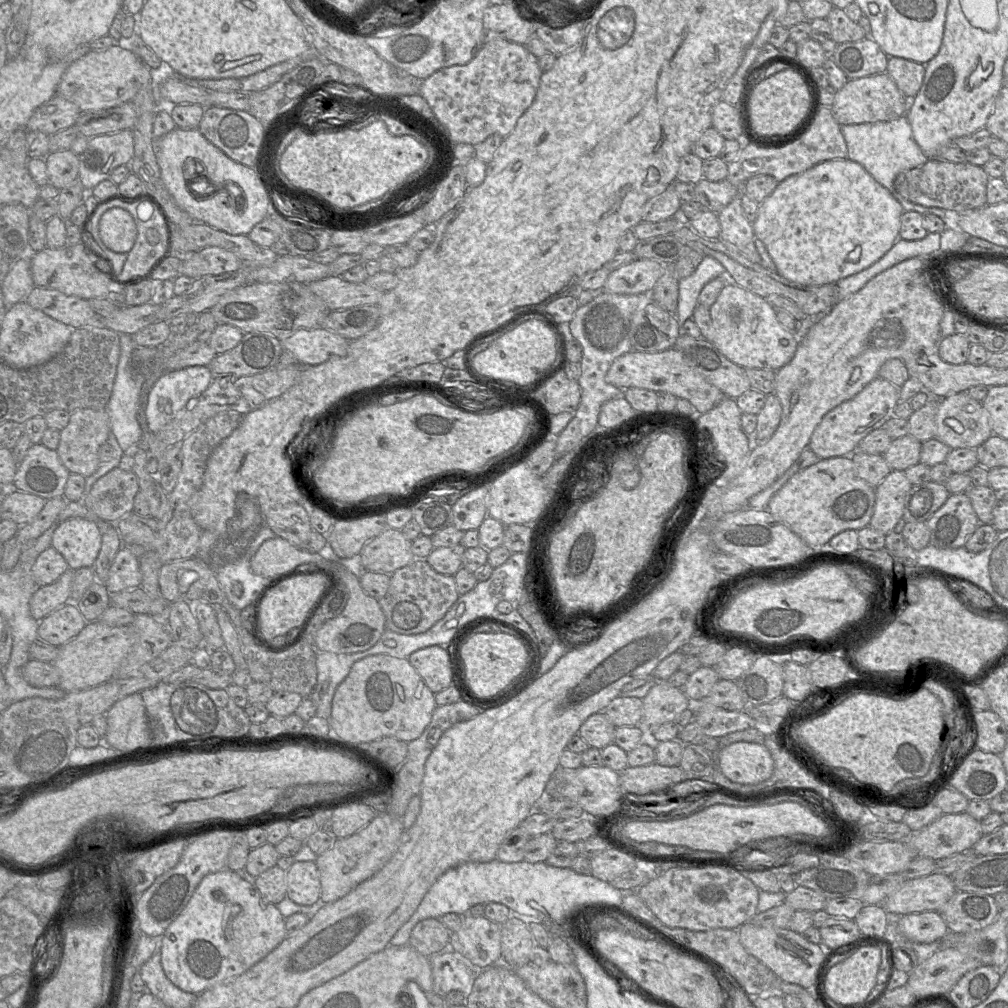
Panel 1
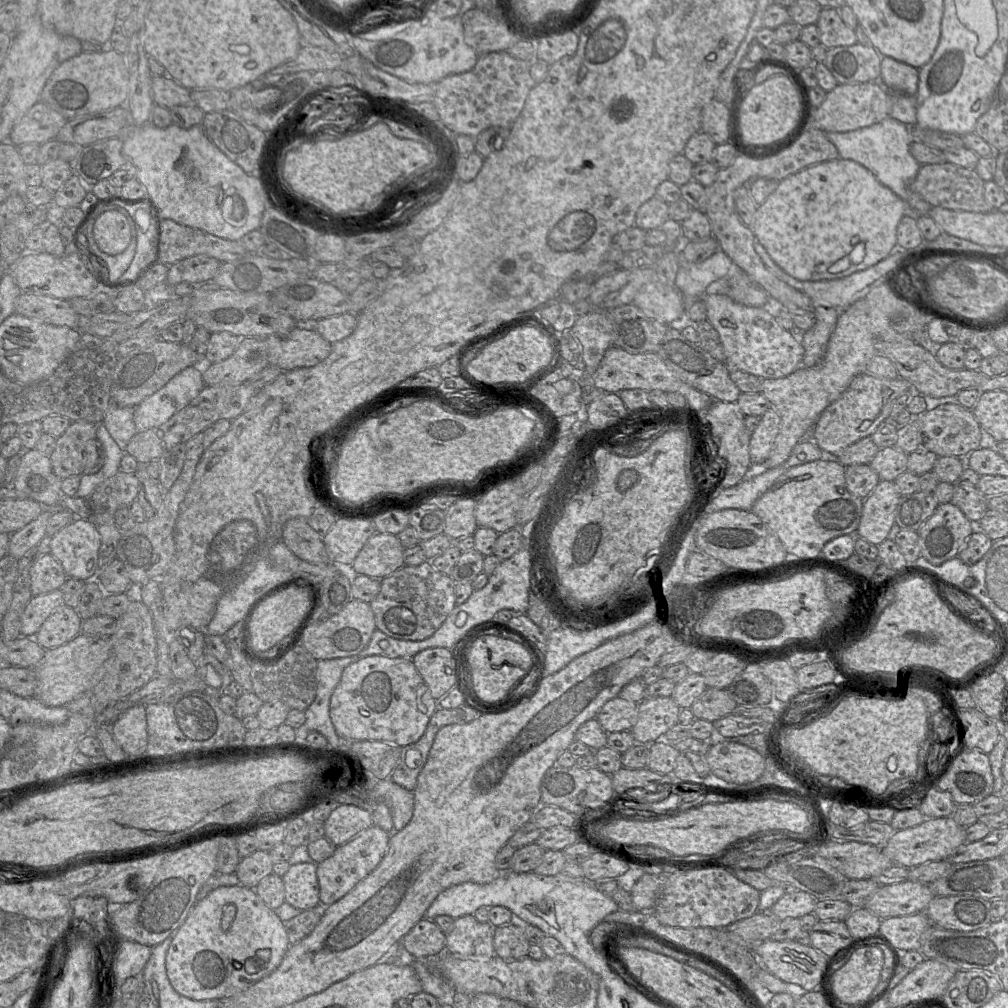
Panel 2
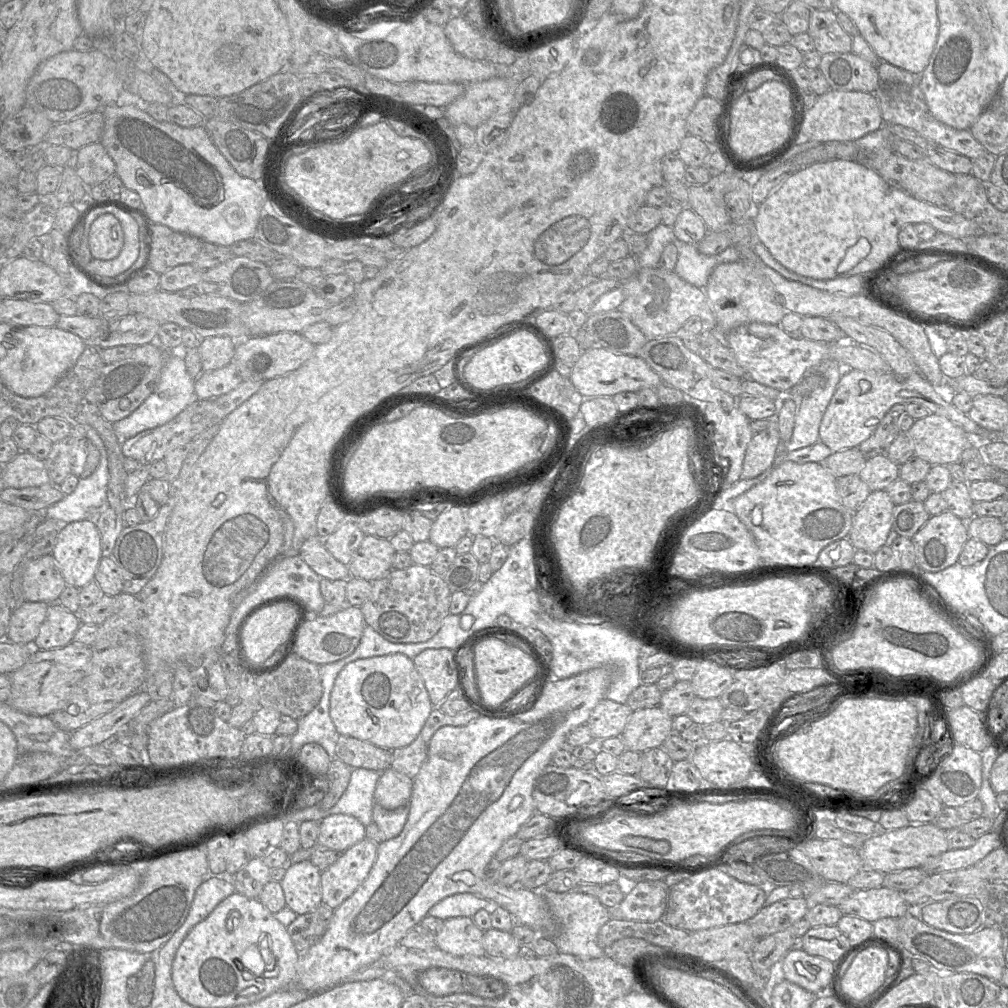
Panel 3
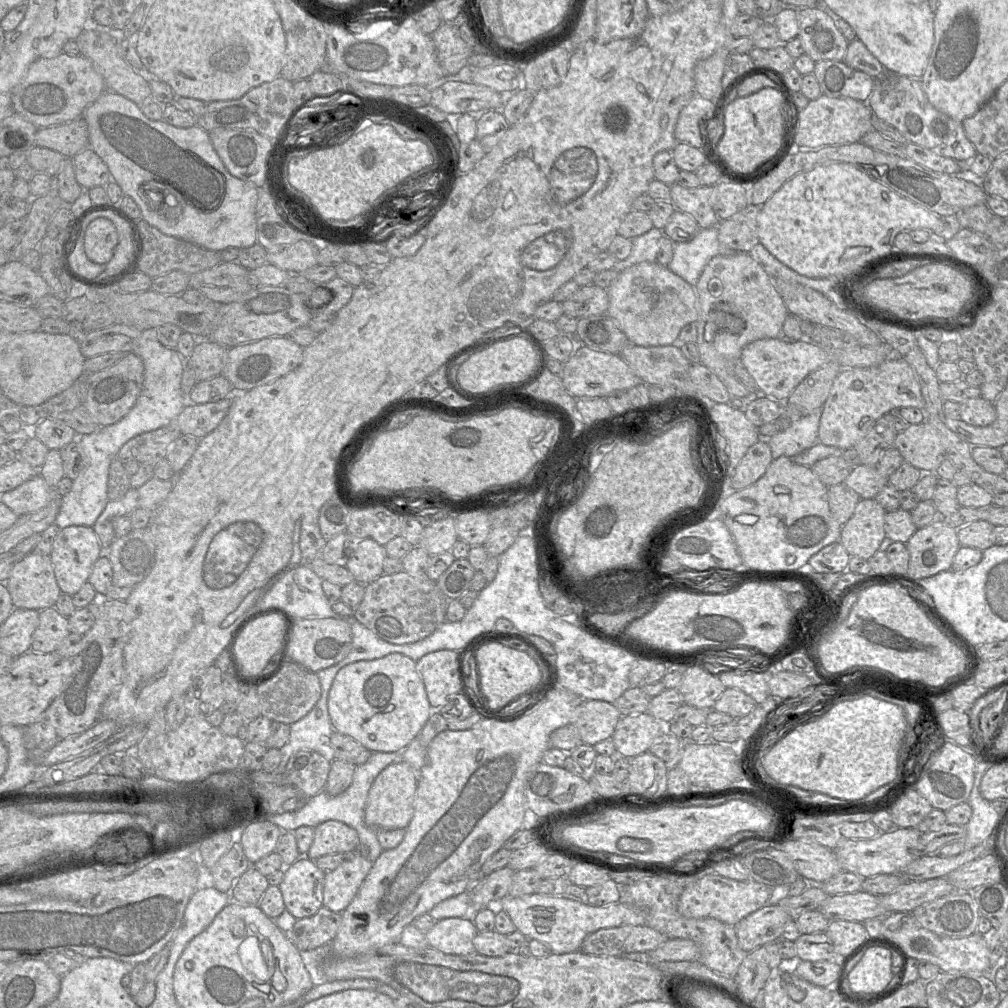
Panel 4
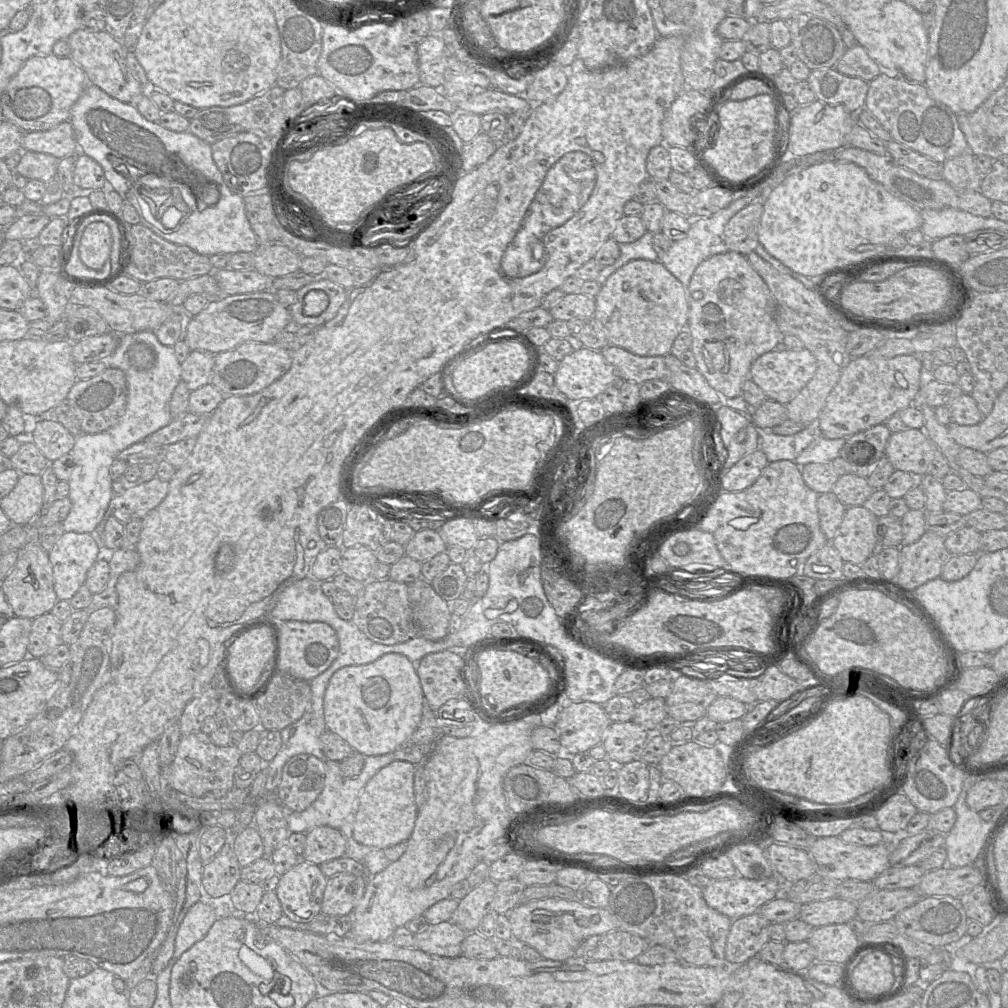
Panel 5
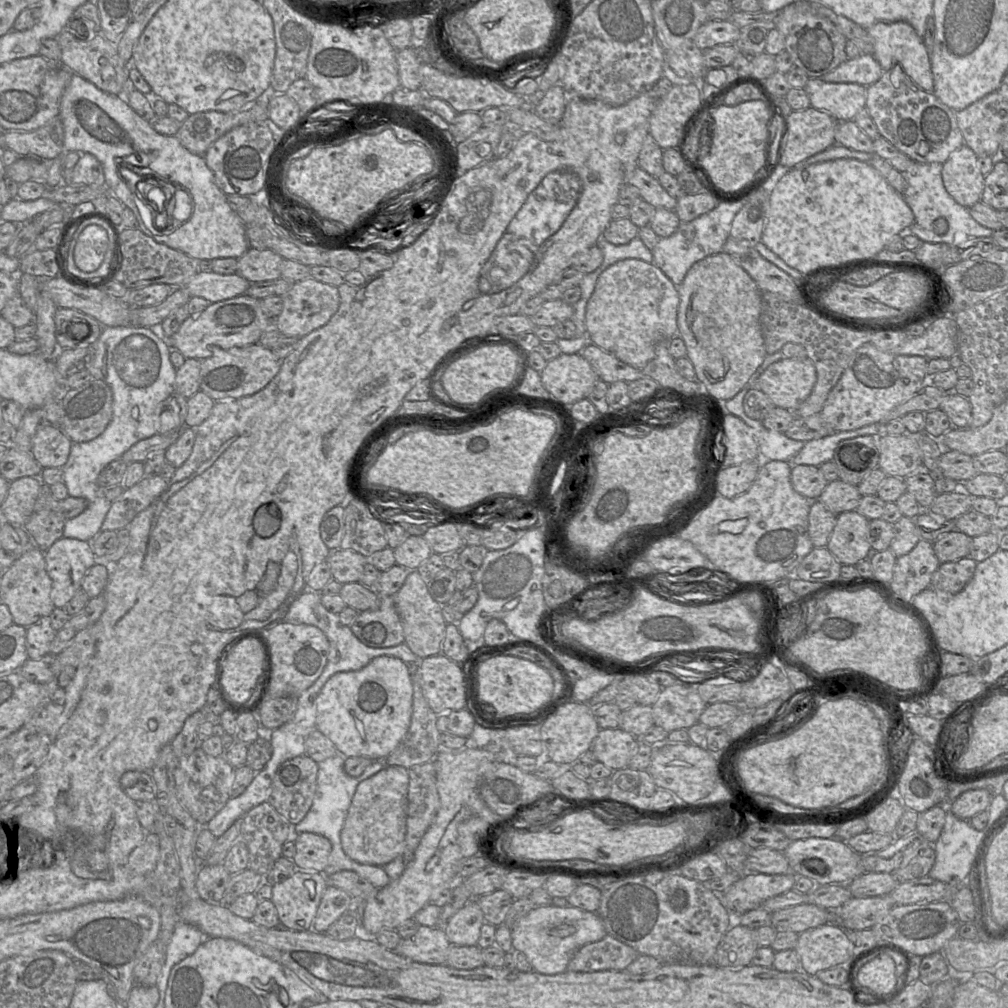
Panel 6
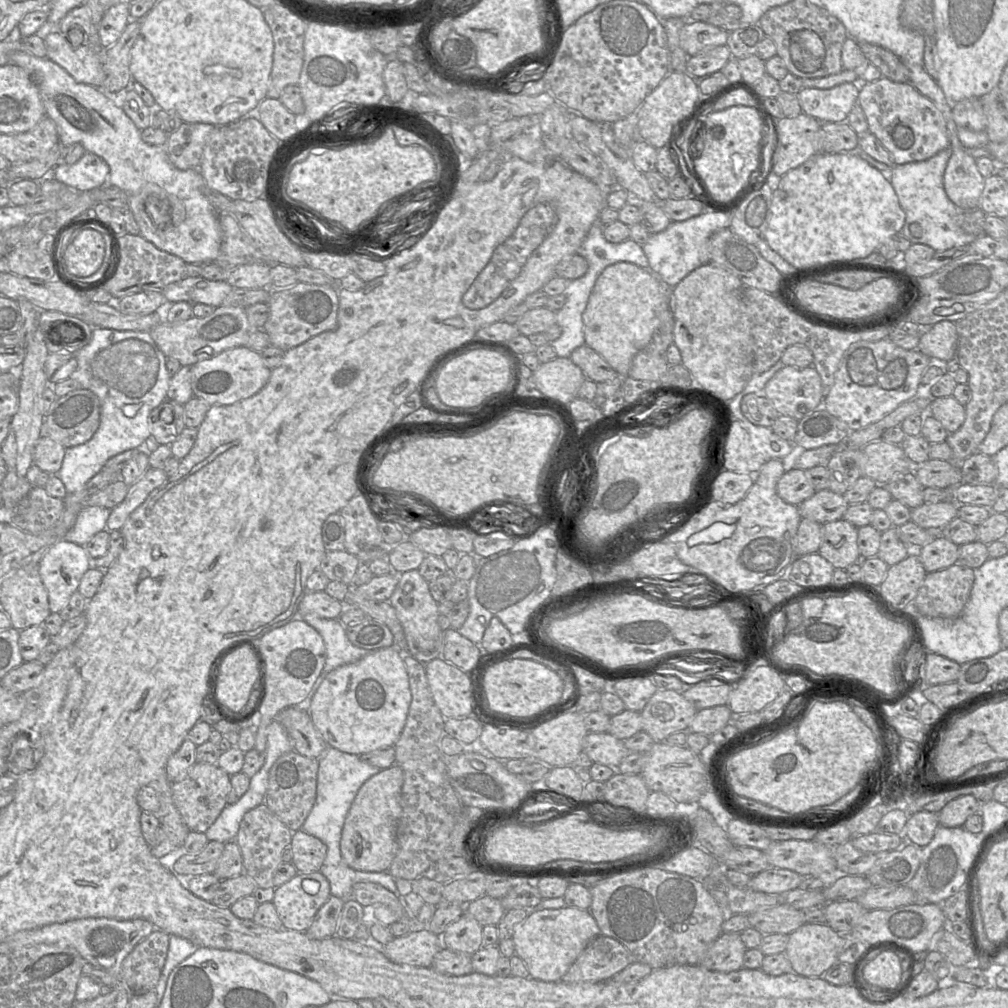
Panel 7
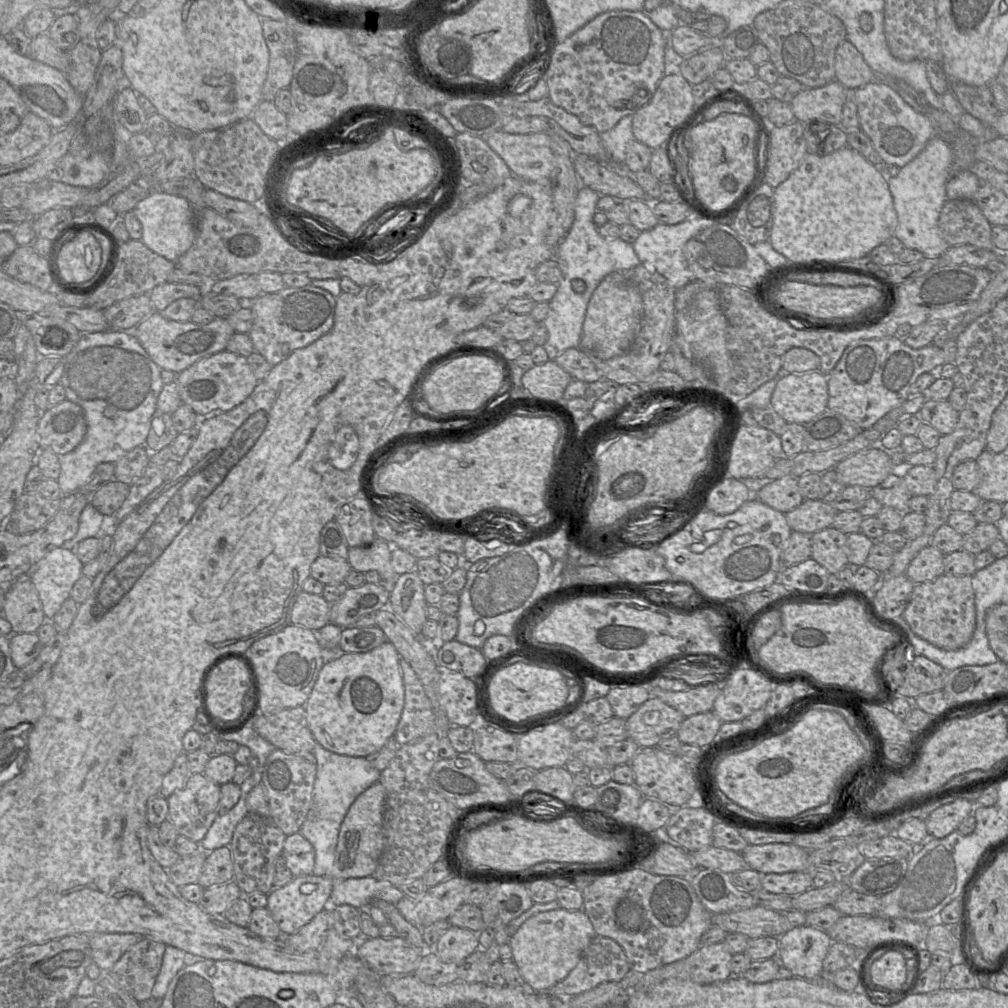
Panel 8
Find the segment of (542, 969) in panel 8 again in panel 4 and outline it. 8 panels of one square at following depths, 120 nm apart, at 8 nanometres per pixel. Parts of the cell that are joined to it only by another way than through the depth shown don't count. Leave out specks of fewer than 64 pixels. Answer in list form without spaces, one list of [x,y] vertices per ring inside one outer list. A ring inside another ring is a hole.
[[[533,893],[524,896],[503,897],[498,908],[511,918],[516,929],[528,939],[536,939],[545,944],[554,954],[564,954],[580,950],[588,934],[602,928],[624,925],[645,925],[644,917],[632,906],[622,902],[605,906],[592,906],[566,896]]]

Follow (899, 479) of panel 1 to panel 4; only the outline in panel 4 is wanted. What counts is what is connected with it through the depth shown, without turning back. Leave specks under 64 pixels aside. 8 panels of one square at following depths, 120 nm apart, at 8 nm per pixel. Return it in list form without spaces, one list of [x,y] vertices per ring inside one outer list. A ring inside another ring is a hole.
[[[861,499],[850,519],[842,525],[839,542],[850,556],[870,559],[886,538],[885,509],[874,499]]]

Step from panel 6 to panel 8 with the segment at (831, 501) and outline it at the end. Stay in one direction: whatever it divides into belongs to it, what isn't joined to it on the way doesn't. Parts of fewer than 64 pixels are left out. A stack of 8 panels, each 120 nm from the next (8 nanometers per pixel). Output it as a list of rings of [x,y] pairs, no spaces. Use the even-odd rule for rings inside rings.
[[[804,499],[799,506],[786,512],[785,516],[792,531],[814,533],[830,527],[837,513],[828,502]]]

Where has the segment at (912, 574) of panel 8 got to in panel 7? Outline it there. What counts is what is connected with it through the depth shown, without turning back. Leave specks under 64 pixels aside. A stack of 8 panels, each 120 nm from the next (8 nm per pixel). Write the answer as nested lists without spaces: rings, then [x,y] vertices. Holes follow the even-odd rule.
[[[941,535],[912,551],[917,553],[927,573],[948,568],[958,562],[959,546]]]

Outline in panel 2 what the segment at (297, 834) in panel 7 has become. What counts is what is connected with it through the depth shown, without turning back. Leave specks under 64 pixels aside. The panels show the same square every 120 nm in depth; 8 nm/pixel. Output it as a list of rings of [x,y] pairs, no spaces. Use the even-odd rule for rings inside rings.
[[[337,805],[324,822],[325,837],[340,846],[371,827],[372,814],[354,805]]]

